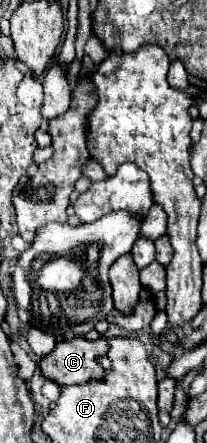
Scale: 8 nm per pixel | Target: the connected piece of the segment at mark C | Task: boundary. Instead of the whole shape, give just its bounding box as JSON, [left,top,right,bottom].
[41,339,107,385]

